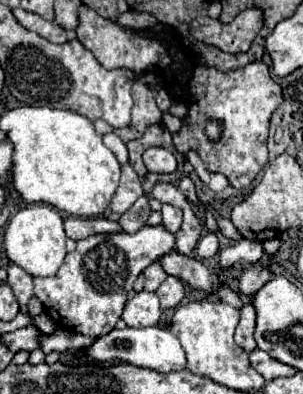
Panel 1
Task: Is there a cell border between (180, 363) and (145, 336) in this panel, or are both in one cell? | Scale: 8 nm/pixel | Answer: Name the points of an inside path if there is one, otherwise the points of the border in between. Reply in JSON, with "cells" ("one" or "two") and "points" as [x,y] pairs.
{"cells":"one","points":[[160,357]]}

